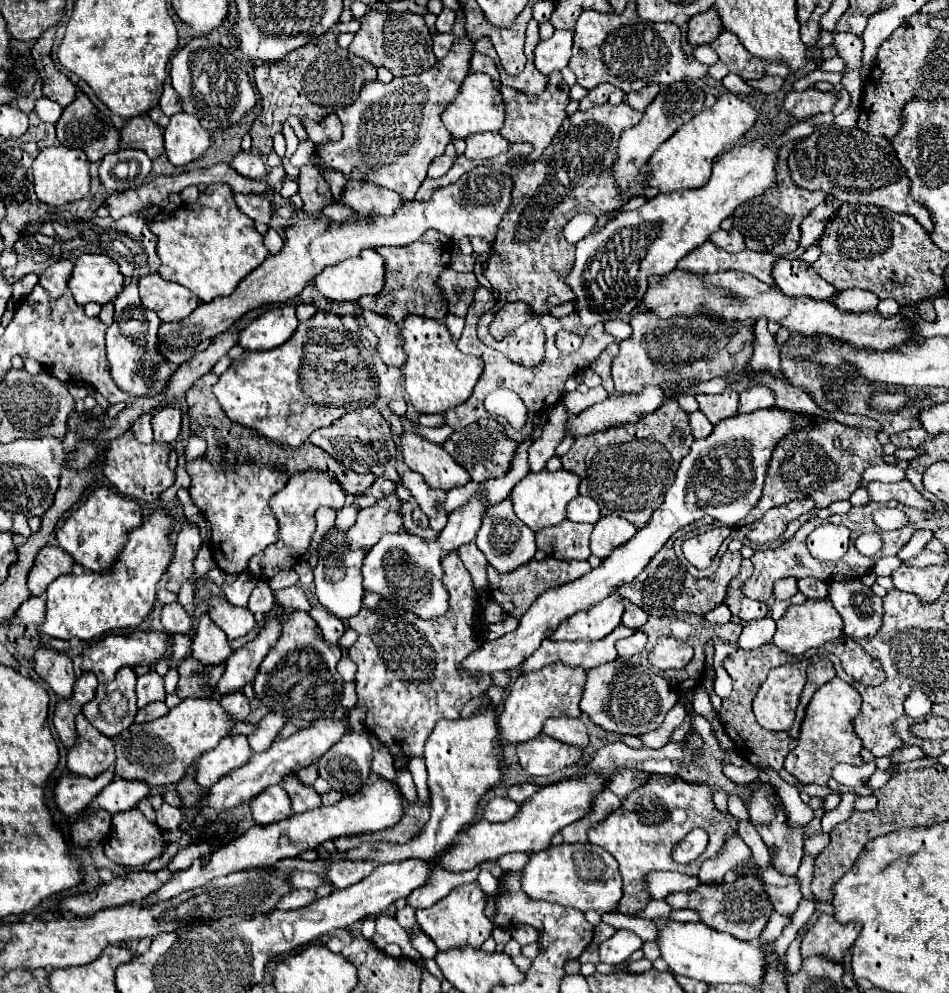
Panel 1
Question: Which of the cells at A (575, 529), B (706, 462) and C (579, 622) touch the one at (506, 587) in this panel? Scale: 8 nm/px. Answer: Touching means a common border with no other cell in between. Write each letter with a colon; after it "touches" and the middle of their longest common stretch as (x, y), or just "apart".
A: touches (565, 560)
B: touches (553, 587)
C: apart

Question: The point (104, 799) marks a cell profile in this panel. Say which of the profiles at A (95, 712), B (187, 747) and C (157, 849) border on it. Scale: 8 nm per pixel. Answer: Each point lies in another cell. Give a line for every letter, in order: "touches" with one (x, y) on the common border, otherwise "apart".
A: apart
B: touches (135, 778)
C: touches (124, 811)

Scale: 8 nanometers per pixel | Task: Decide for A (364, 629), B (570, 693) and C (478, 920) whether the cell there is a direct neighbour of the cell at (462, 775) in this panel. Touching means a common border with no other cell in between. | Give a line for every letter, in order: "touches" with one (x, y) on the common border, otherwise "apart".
A: touches (433, 730)
B: touches (498, 734)
C: touches (446, 894)

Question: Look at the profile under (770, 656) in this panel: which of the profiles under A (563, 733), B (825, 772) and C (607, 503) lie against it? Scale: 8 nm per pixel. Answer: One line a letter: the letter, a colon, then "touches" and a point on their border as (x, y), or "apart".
A: apart
B: touches (803, 718)
C: apart

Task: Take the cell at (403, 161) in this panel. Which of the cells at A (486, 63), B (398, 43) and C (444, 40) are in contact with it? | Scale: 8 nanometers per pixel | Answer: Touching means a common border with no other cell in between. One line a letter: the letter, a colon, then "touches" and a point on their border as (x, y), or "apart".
A: touches (469, 62)
B: touches (417, 73)
C: touches (447, 51)

